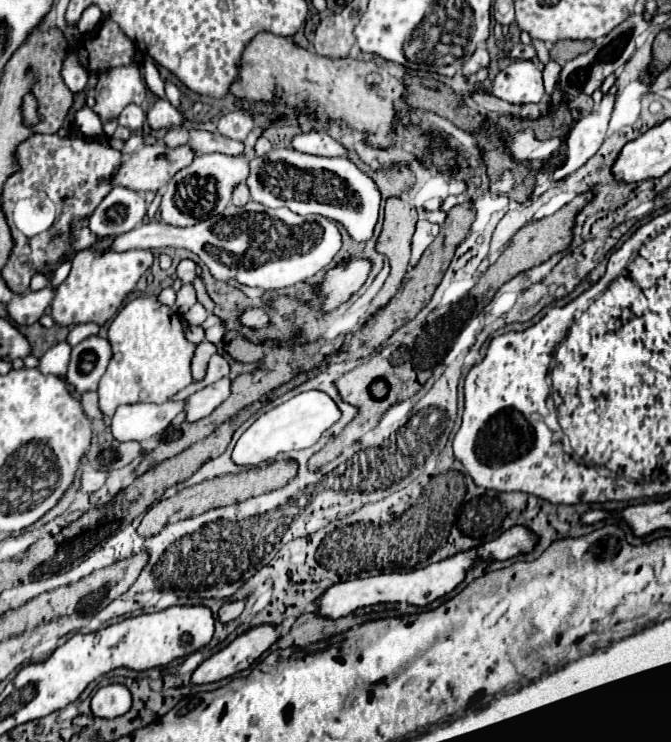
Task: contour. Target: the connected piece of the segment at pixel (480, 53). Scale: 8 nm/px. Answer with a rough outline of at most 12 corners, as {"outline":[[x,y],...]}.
{"outline":[[479,45],[463,65],[465,75],[489,65],[489,51]]}

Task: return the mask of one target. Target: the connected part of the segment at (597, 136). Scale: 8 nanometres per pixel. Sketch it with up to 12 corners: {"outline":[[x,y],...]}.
{"outline":[[615,91],[575,121],[553,181],[597,153],[607,133]]}

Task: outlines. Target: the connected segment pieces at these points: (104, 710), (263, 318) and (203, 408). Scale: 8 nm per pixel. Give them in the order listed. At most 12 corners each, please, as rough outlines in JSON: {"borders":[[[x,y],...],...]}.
{"borders":[[[121,683],[101,687],[91,699],[95,717],[121,717],[131,691]],[[261,305],[245,307],[239,323],[263,329],[271,323],[269,311]],[[227,377],[189,395],[187,421],[213,413],[229,397]]]}

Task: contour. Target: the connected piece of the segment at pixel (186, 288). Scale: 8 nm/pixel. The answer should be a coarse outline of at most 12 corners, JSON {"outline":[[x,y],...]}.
{"outline":[[193,285],[177,291],[177,309],[185,313],[197,303]]}

